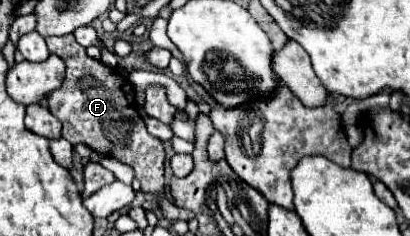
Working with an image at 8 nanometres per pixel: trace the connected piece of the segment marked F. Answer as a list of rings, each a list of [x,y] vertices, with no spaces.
[[[74,34],[48,36],[48,50],[56,52],[66,62],[66,78],[60,88],[48,94],[50,112],[62,122],[62,138],[70,144],[86,144],[102,156],[112,156],[134,170],[136,180],[142,184],[144,194],[156,194],[158,206],[166,220],[190,220],[192,212],[178,208],[164,196],[164,146],[158,138],[146,132],[146,126],[134,106],[134,88],[122,78],[116,68],[104,66],[86,54]]]

